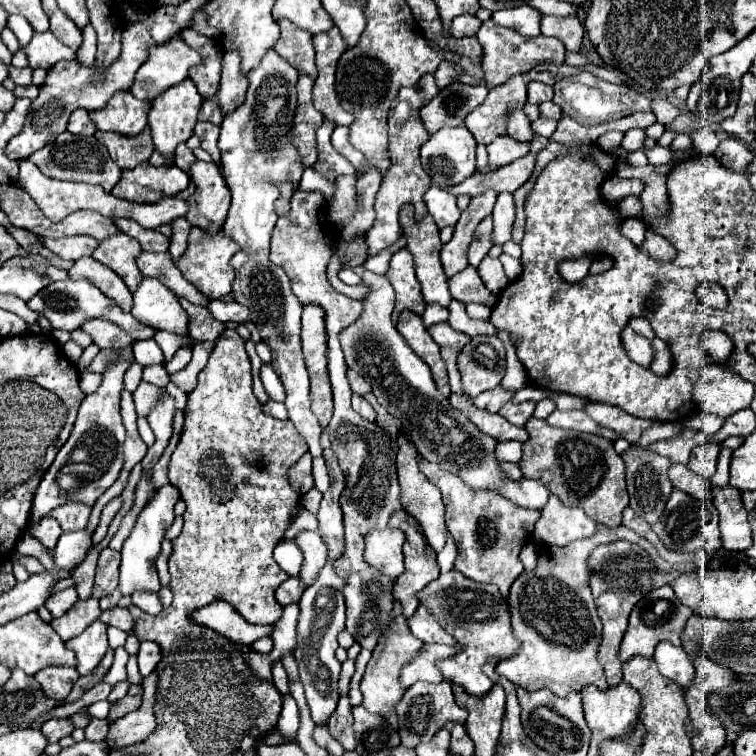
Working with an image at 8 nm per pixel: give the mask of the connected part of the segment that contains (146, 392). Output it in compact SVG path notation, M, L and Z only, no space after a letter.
M141 382L137 386L137 390L133 392L133 400L135 400L135 408L137 408L139 416L149 414L149 408L153 408L153 400L157 400L157 392L159 392L159 388L149 382Z

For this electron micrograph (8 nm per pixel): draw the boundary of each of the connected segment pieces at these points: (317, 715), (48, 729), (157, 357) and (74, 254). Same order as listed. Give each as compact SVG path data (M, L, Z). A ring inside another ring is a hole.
M327 558L325 566L321 568L317 580L303 592L299 608L299 646L295 650L295 660L299 664L299 678L305 686L305 698L311 708L313 722L319 726L325 726L331 714L337 708L339 692L337 692L337 680L339 680L339 670L341 662L335 658L337 650L337 634L345 628L345 596L343 596L345 580L337 576L335 572L335 562Z
M51 718L41 726L41 732L53 744L53 742L59 742L63 736L69 736L73 732L73 724L67 718L63 718L63 720Z
M149 338L149 340L141 340L133 344L133 354L135 354L135 362L141 366L149 366L149 364L163 364L163 352L159 348L159 344Z
M63 236L63 238L43 238L43 246L61 256L63 260L79 260L83 256L91 256L93 248L97 248L97 240L91 236Z

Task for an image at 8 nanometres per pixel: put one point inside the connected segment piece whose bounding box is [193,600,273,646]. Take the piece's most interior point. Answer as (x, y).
(218, 615)

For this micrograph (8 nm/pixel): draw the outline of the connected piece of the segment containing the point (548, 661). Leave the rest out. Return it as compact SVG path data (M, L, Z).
M599 524L595 536L577 540L569 548L539 548L537 568L523 572L511 586L509 608L513 634L521 642L519 656L501 660L495 670L505 676L515 686L529 692L549 688L555 696L567 696L569 692L579 692L581 688L593 684L607 690L607 680L603 668L597 660L597 650L601 644L601 622L595 610L595 602L589 586L589 556L599 544L611 544L617 540L629 540L635 544L647 544L637 532L627 526L605 528Z

